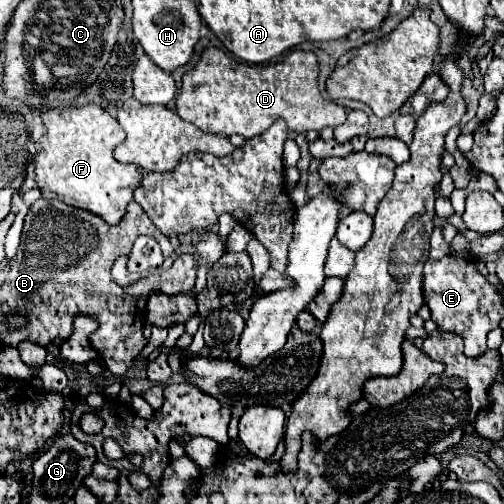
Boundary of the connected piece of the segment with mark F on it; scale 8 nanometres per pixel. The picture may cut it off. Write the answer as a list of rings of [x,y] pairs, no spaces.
[[[70,106],[60,110],[48,110],[46,114],[42,114],[42,120],[46,126],[46,136],[42,138],[44,152],[34,159],[36,186],[42,192],[42,198],[58,198],[68,206],[76,206],[100,216],[110,226],[117,225],[125,216],[128,204],[134,200],[134,190],[140,186],[144,176],[138,166],[120,164],[112,154],[114,148],[126,138],[126,132],[118,124],[118,120],[100,106]]]

